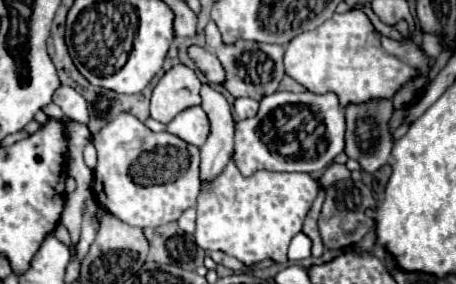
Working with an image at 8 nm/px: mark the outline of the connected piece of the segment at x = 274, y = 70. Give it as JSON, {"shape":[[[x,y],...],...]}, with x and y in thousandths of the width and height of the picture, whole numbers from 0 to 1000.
{"shape":[[[469,74],[452,88],[452,151],[456,173],[482,208],[482,222],[496,243],[496,292],[491,306],[513,335],[513,342],[553,342],[570,356],[583,335],[596,335],[623,257],[623,165],[618,158],[588,158],[588,151],[557,151],[557,144],[518,144],[513,158],[491,158],[482,109]]]}

